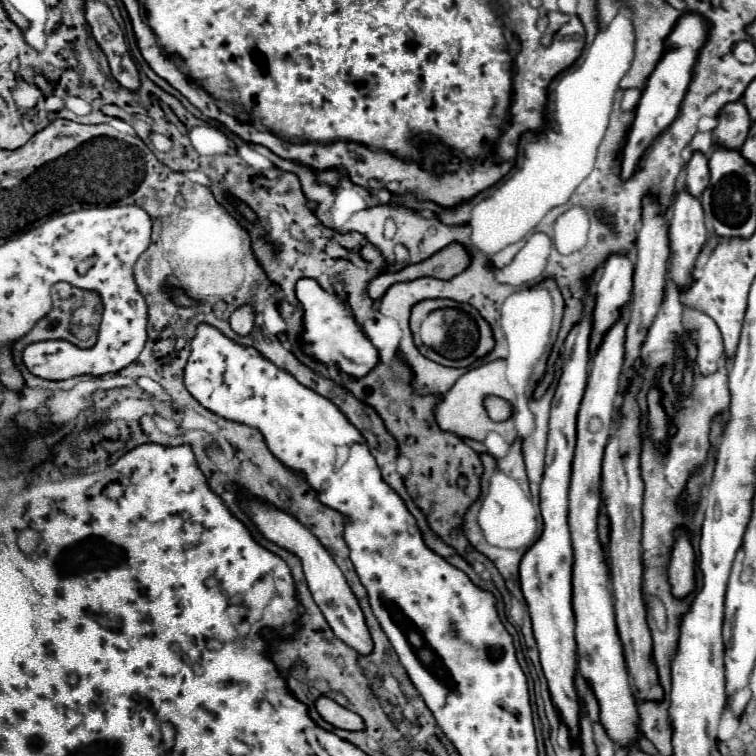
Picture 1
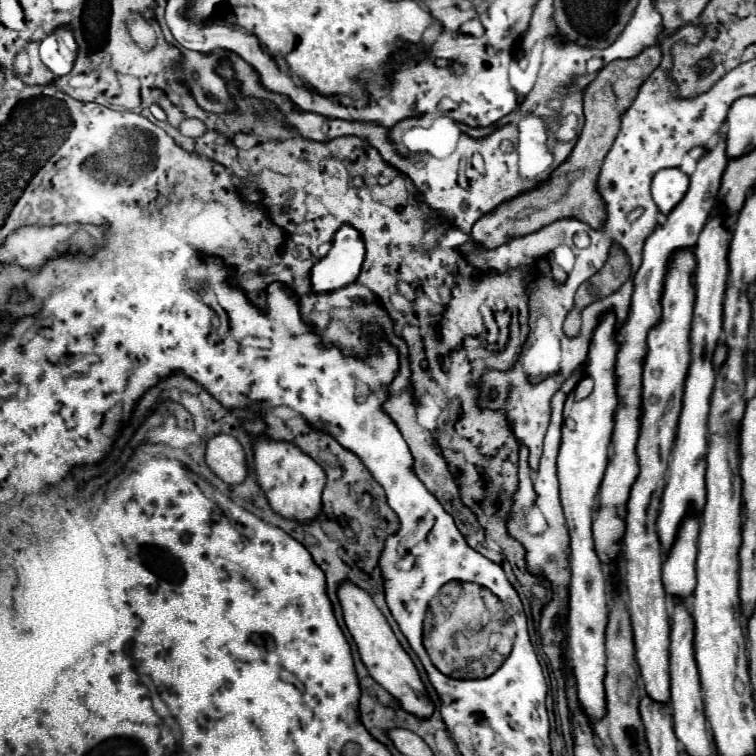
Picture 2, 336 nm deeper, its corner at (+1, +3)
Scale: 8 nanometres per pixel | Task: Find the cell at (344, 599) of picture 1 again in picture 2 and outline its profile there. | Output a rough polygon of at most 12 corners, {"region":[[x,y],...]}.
{"region":[[345,582],[339,602],[369,674],[417,718],[433,704],[367,592]]}

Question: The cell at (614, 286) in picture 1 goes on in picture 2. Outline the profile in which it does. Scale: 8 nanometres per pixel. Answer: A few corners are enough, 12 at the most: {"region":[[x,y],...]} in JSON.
{"region":[[615,316],[593,332],[593,392],[569,396],[557,456],[571,534],[569,666],[605,716],[609,578],[591,522],[617,408]]}

